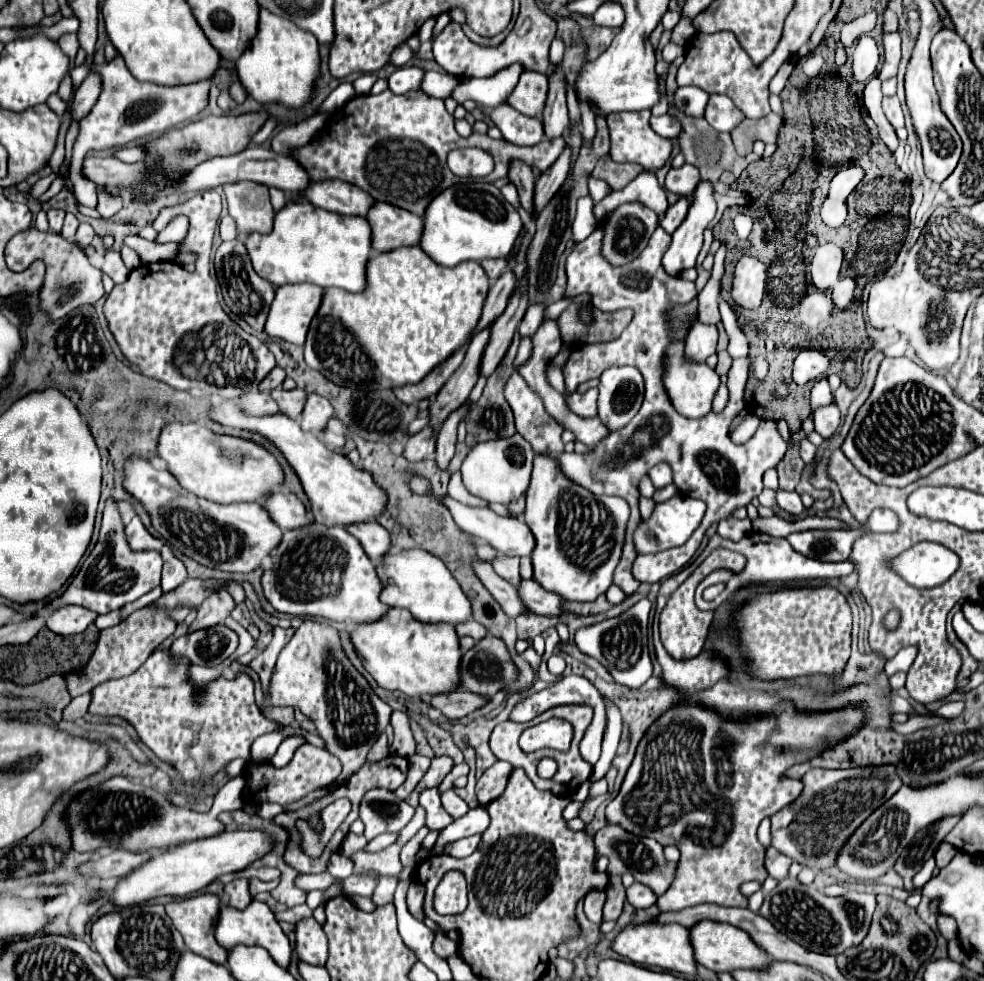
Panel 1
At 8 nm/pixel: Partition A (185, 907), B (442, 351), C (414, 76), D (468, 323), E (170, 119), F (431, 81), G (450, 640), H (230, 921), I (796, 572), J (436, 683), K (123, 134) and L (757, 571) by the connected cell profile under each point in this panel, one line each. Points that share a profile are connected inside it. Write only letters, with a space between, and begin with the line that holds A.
A
B D
C
E K
F
G J
H
I L

